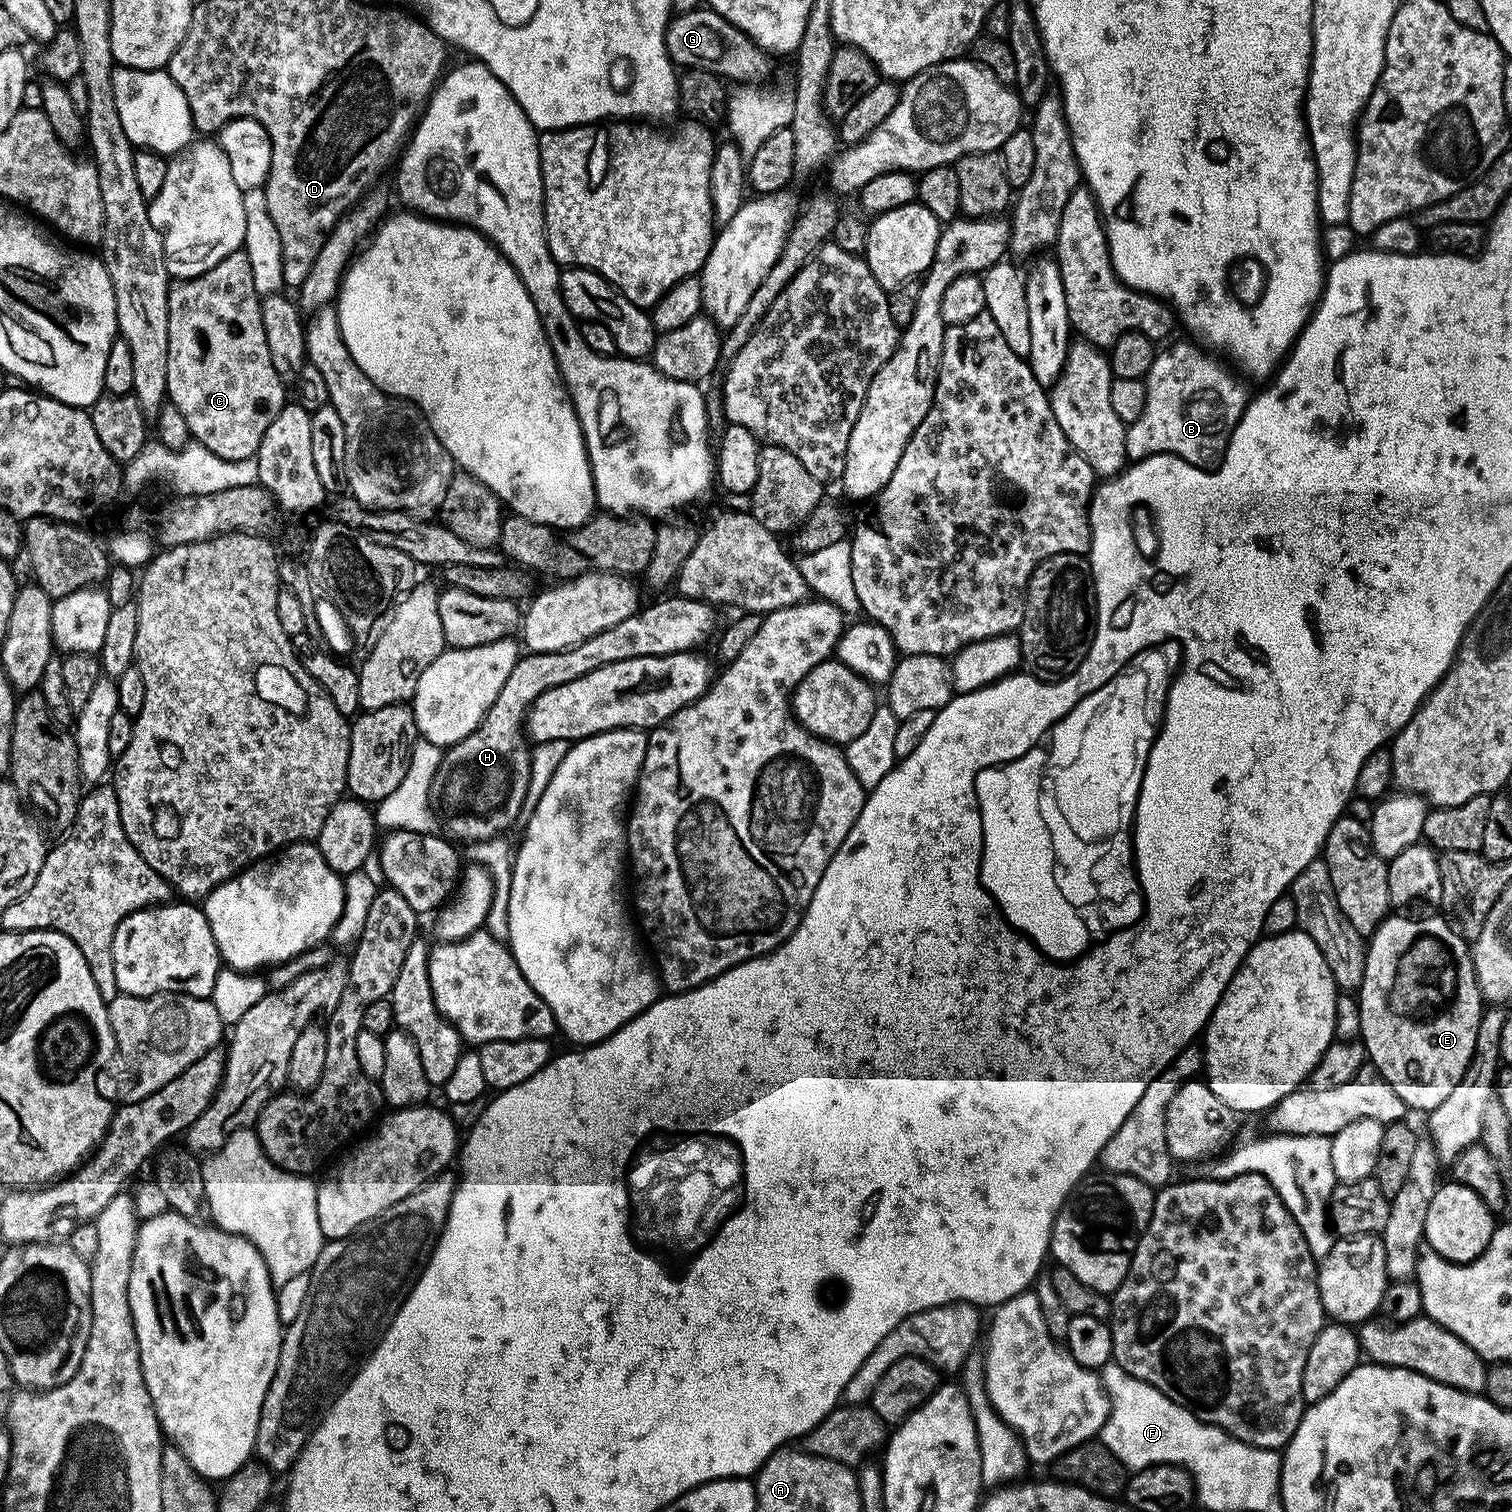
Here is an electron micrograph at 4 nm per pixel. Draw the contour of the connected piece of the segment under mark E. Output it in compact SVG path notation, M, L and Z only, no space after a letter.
M1389 914L1374 930L1367 945L1364 957L1366 958L1366 970L1362 974L1362 982L1358 989L1358 1001L1360 1005L1360 1035L1367 1059L1371 1067L1380 1071L1382 1078L1394 1086L1394 1094L1402 1098L1402 1102L1413 1113L1421 1112L1427 1114L1433 1112L1438 1106L1442 1106L1442 1101L1454 1091L1454 1086L1466 1074L1466 1066L1474 1054L1474 1038L1478 1038L1478 1022L1482 1011L1482 997L1480 987L1474 974L1472 965L1472 953L1469 941L1463 940L1446 921L1440 916L1424 916L1421 920L1411 920L1408 916L1395 916Z

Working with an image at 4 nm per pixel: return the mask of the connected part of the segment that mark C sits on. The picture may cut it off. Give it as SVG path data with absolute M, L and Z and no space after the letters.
M243 250L232 252L218 266L206 270L202 275L189 280L176 280L168 289L168 361L166 362L166 386L168 387L167 399L178 410L182 410L182 418L186 418L186 426L190 426L192 440L197 444L206 446L218 458L227 460L241 460L255 456L260 449L262 438L274 422L274 418L284 409L286 403L286 386L278 378L278 370L274 370L274 362L270 362L270 349L266 347L266 330L262 330L262 310L260 301L262 297L254 290L254 270L250 266L250 258Z

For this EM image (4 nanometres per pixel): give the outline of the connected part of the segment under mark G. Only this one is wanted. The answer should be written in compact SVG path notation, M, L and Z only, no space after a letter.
M707 6L673 15L666 30L666 50L673 64L681 69L704 68L728 82L758 81L759 76L767 74L770 60L769 53L758 47L751 36Z

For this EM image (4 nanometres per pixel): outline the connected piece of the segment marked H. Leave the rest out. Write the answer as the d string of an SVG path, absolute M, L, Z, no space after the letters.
M679 594L671 595L653 604L645 603L630 618L618 622L618 626L610 626L610 630L602 630L602 634L594 634L594 638L586 638L586 642L573 648L521 655L480 725L443 753L441 765L434 774L429 790L431 809L438 817L439 827L444 827L442 832L447 839L453 842L489 840L507 833L507 828L520 820L532 765L530 744L525 739L526 717L532 703L543 692L574 682L574 678L582 678L582 674L610 662L687 652L711 634L717 612L713 605Z

